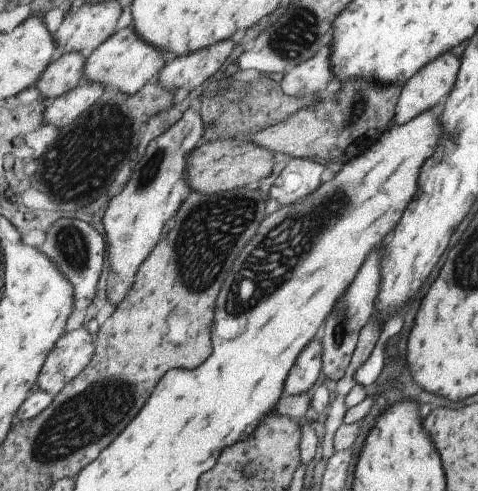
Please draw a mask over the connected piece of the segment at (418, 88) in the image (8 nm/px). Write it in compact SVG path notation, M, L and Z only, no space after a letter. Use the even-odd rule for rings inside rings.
M450 52L442 54L440 58L418 70L416 76L412 75L408 84L403 86L393 124L406 124L420 112L442 102L442 98L450 94L456 74L458 58Z

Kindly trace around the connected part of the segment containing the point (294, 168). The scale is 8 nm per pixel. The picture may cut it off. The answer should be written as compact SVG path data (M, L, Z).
M304 157L292 159L276 179L271 194L284 206L310 196L322 184L325 166Z

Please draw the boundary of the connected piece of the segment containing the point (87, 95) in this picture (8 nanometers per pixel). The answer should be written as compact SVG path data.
M83 78L80 86L60 98L52 98L44 112L43 122L58 126L61 131L76 122L84 112L88 112L106 94L106 86Z

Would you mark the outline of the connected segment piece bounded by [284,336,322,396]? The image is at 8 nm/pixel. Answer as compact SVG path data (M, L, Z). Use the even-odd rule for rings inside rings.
M320 336L310 342L306 354L298 358L298 364L287 381L284 392L290 396L302 396L311 393L321 381L322 341Z

